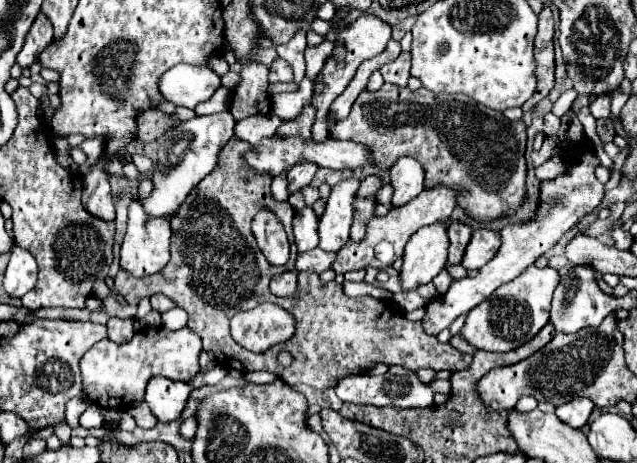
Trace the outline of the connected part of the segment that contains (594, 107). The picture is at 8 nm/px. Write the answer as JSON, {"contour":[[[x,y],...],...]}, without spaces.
{"contour":[[[605,94],[607,98],[599,98],[599,96],[592,99],[589,105],[589,111],[596,119],[608,118],[611,108],[611,96]]]}

